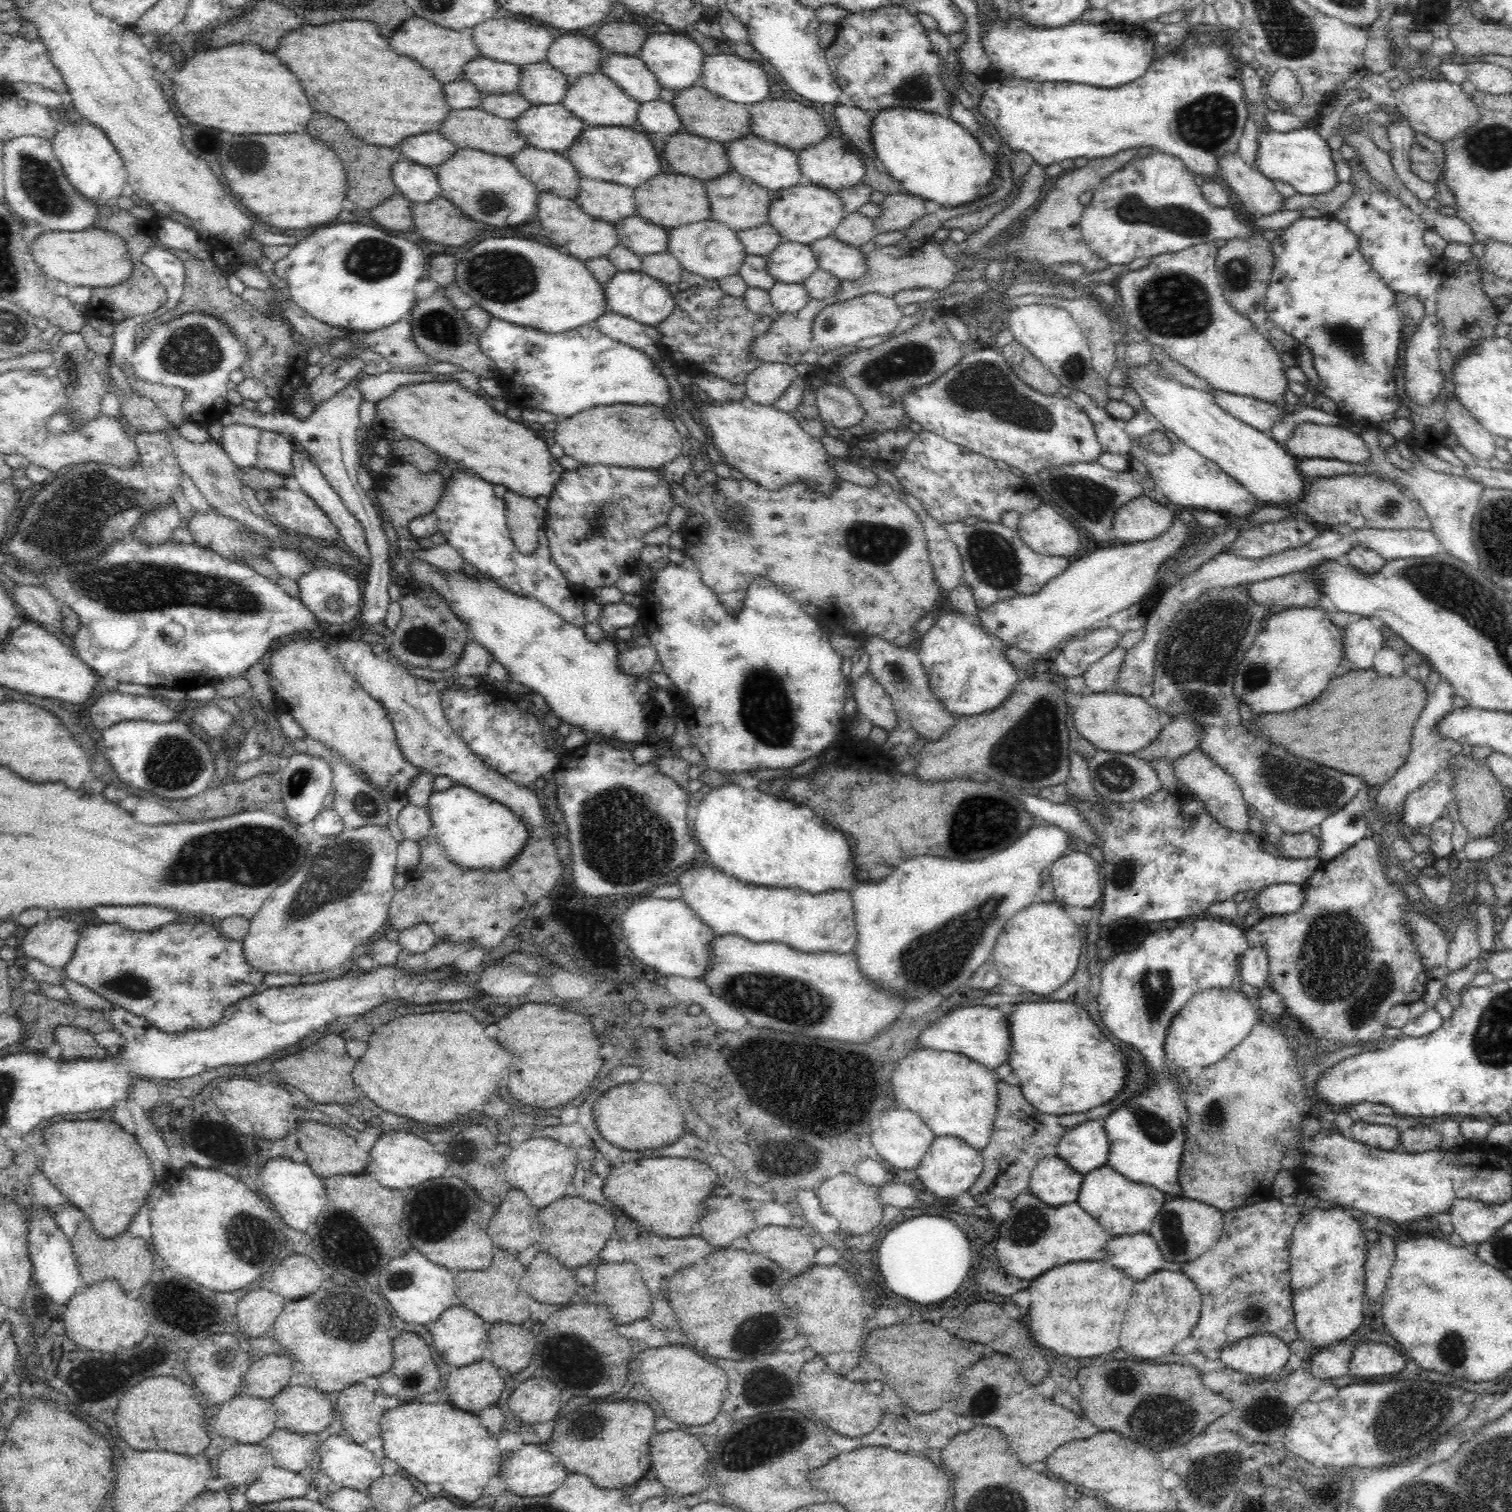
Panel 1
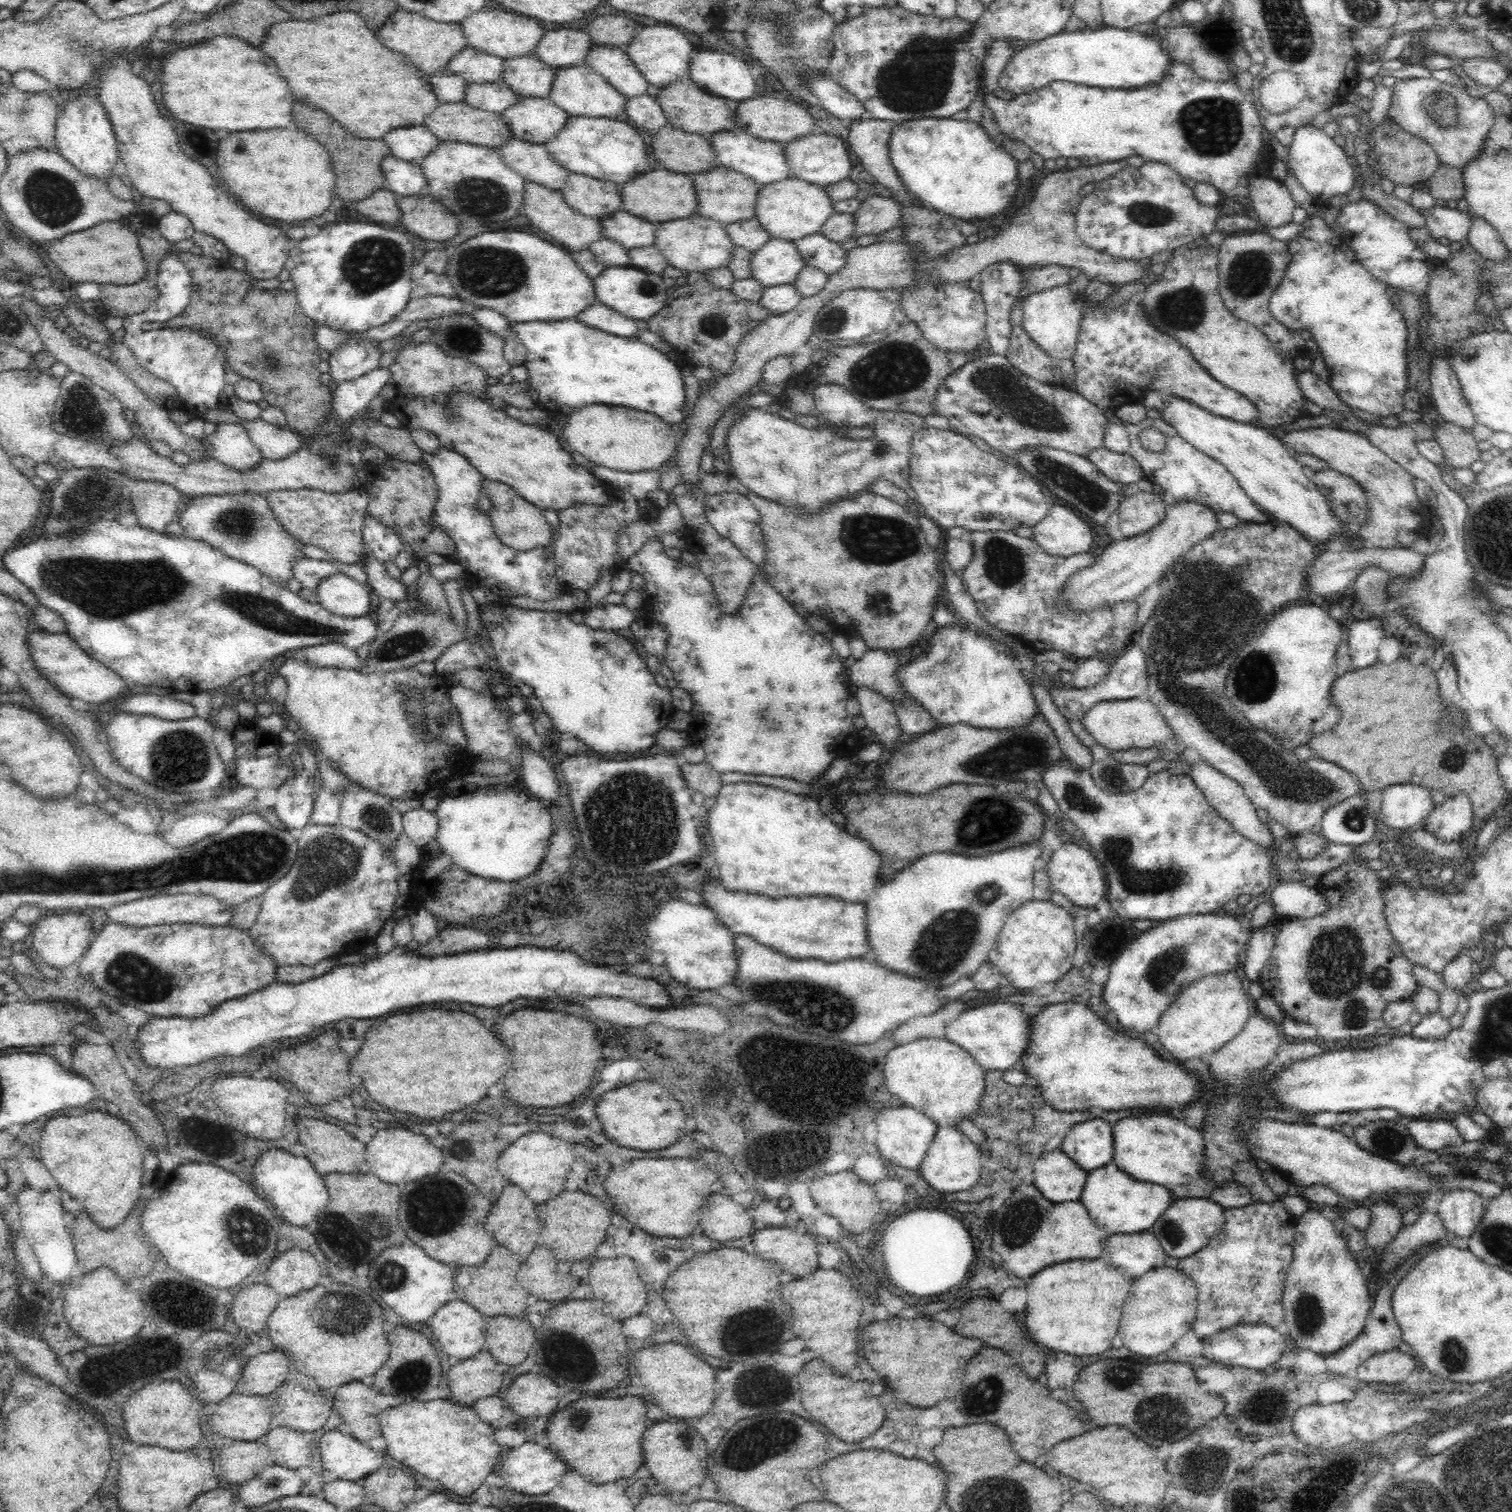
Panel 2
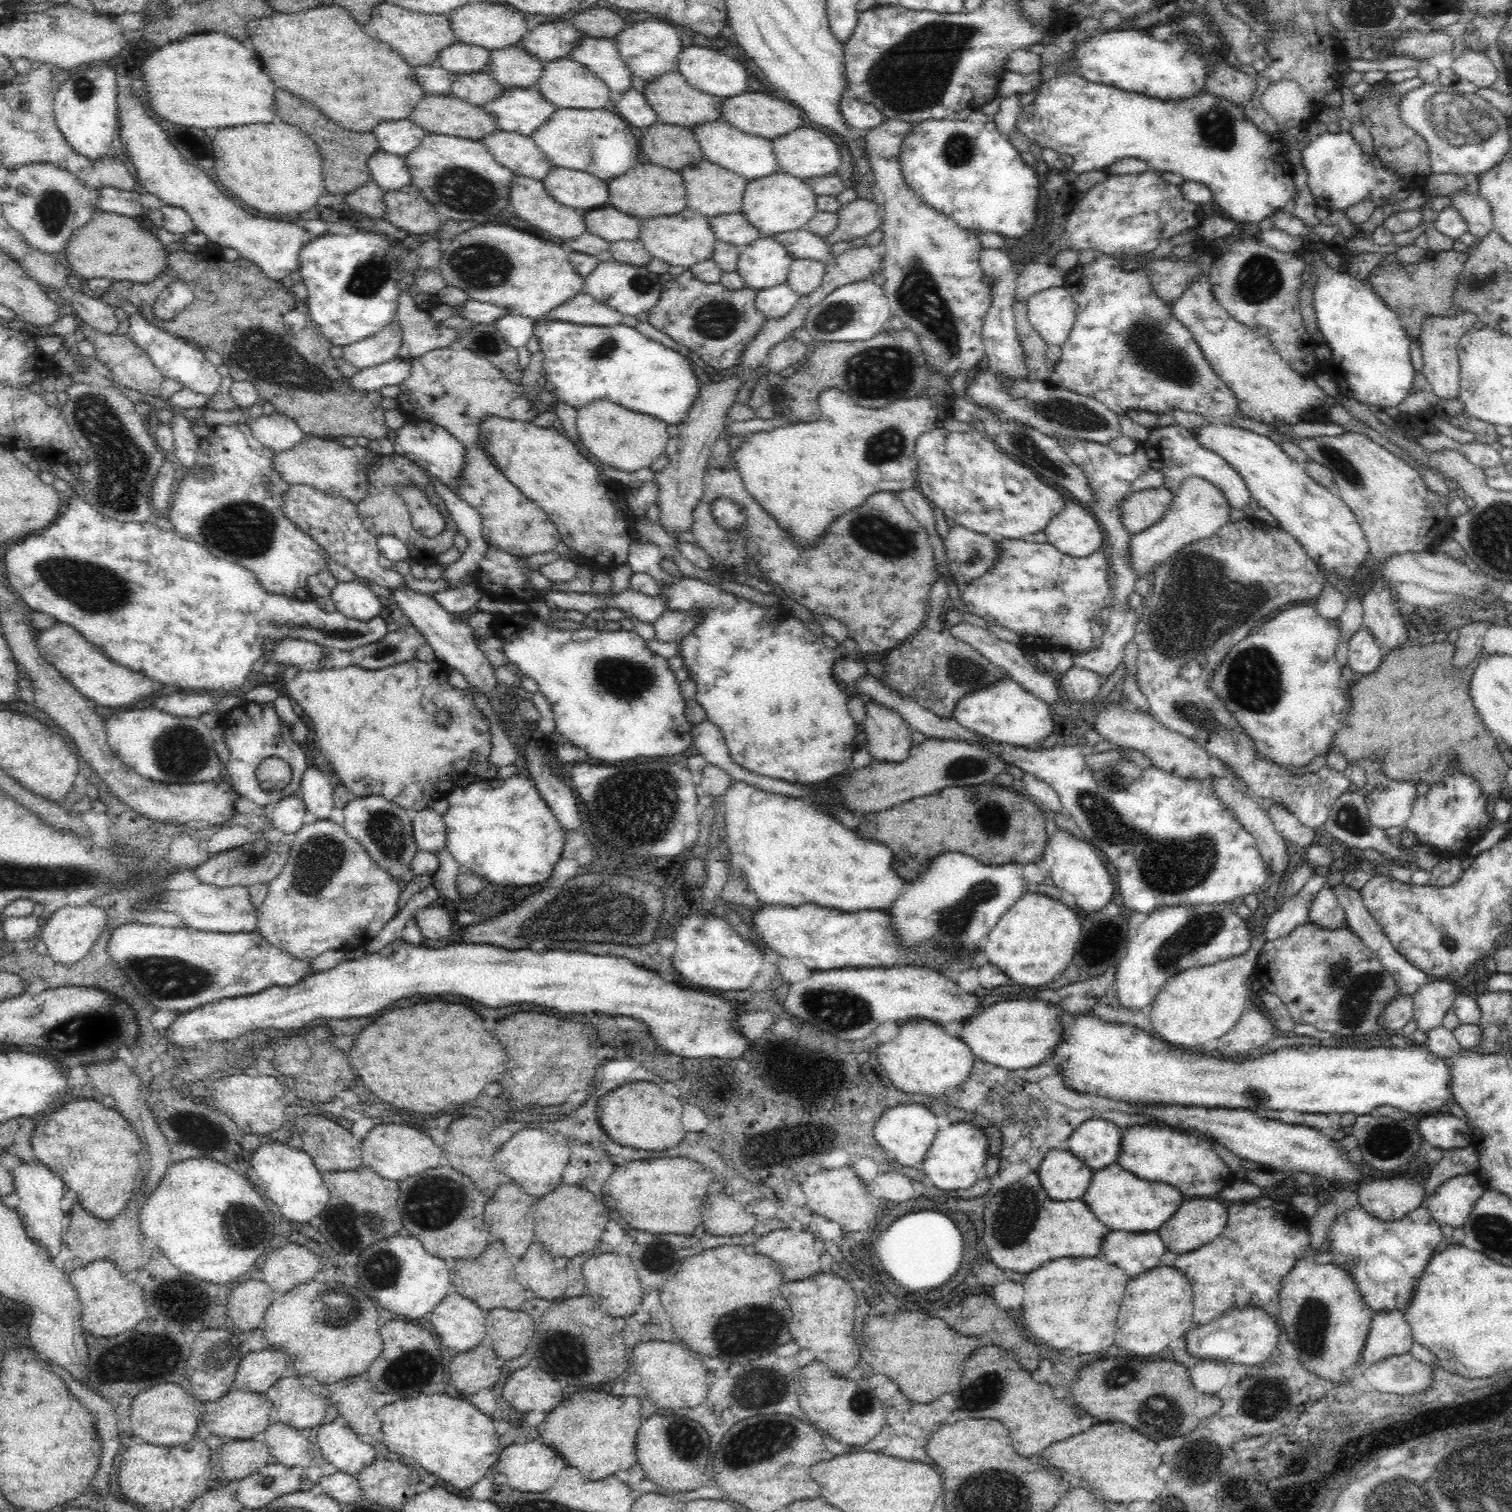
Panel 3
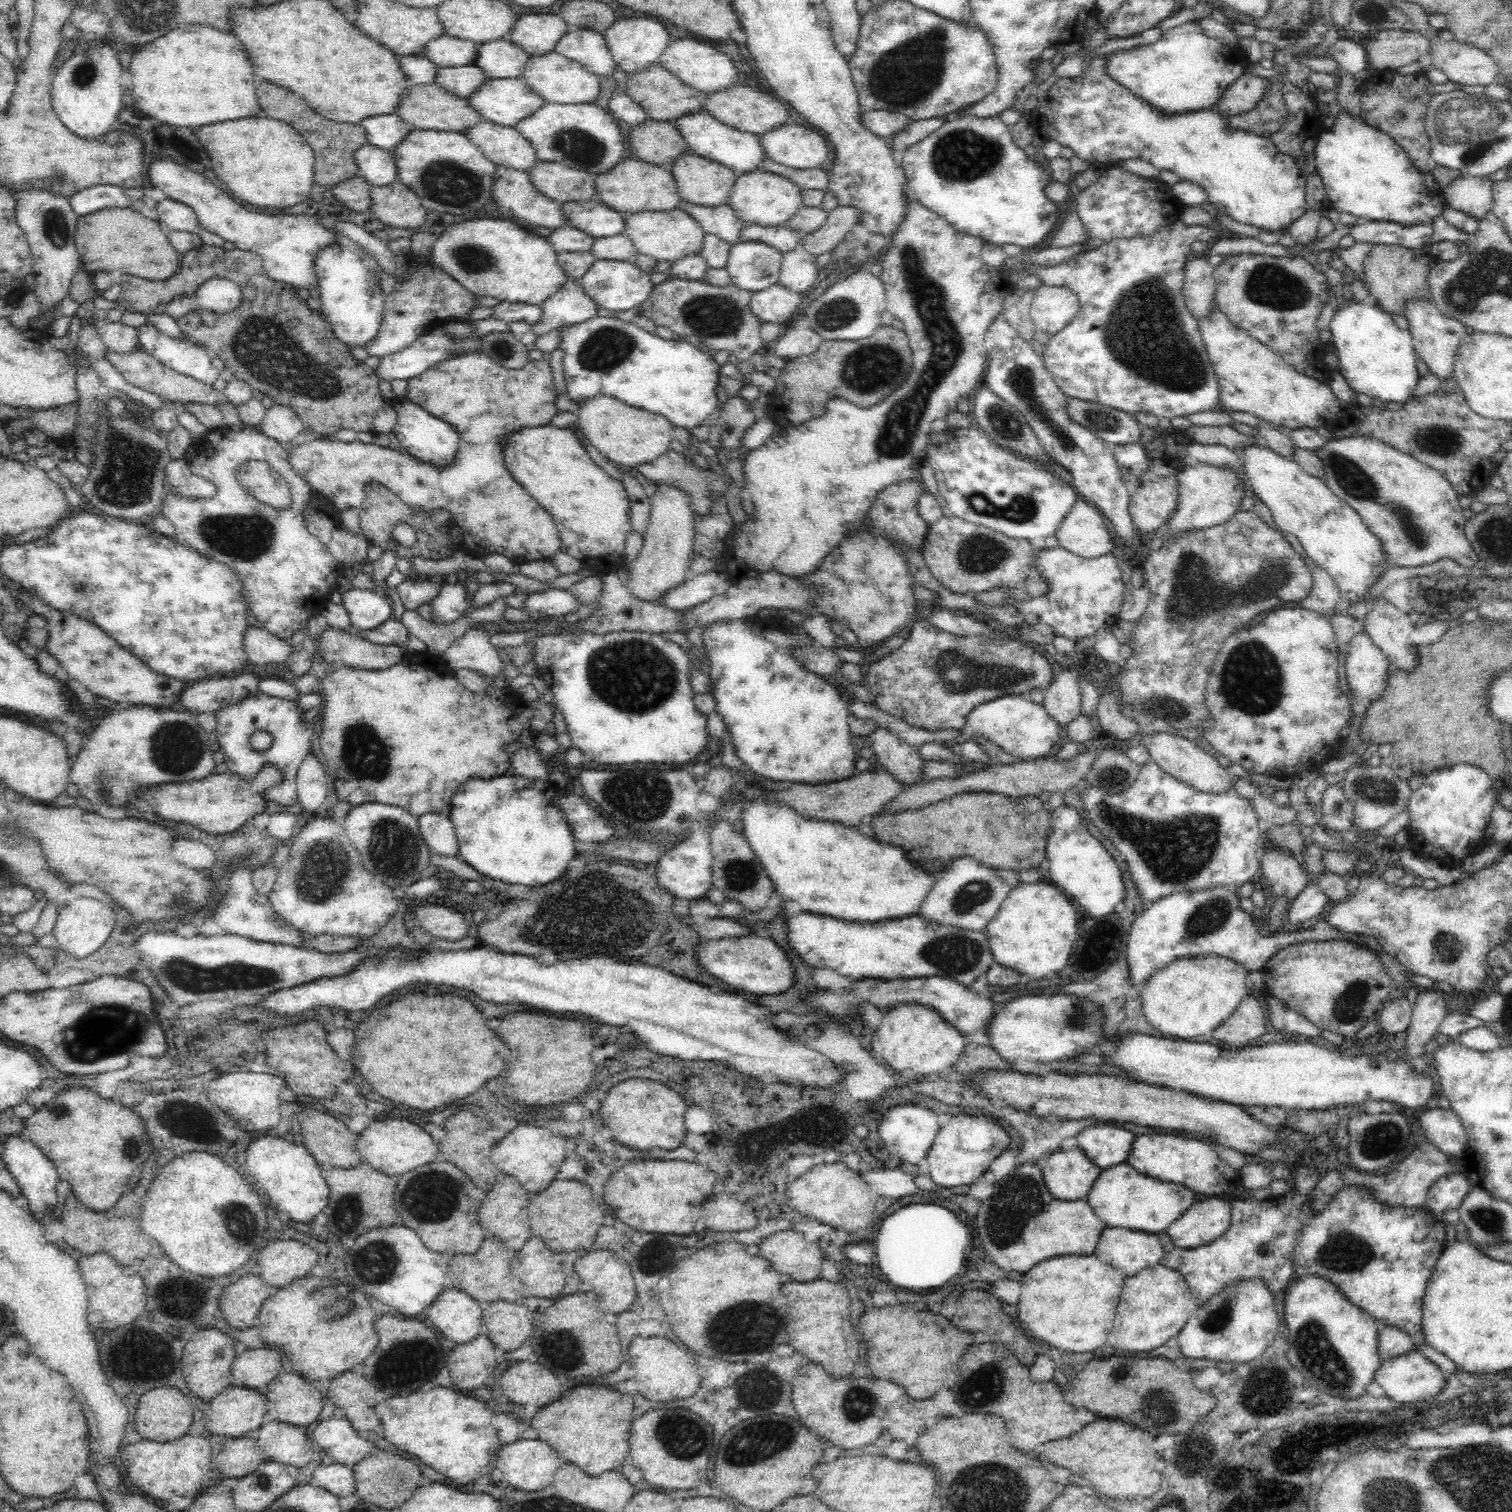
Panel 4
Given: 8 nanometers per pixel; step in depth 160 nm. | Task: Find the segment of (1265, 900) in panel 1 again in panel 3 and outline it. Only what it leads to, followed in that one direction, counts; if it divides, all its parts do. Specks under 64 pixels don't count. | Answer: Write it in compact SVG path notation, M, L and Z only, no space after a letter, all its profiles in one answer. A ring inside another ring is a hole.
M1324 886L1308 904L1308 925L1327 927L1332 930L1347 926L1344 909L1337 901L1332 887Z

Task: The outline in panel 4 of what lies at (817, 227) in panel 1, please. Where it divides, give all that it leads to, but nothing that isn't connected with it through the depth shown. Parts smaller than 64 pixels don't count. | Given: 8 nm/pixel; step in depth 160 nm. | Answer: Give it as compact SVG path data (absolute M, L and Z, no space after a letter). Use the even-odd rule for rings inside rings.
M756 169L736 177L736 180L730 193L729 205L735 210L736 216L748 225L786 225L798 210L806 207L802 189L789 178L779 174Z

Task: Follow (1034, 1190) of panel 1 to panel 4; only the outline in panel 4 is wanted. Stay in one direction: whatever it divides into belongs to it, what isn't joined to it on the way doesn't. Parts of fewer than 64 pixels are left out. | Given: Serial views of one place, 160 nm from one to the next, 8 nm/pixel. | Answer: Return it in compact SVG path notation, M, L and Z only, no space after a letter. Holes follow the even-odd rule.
M1080 1147L1048 1154L1041 1162L1041 1170L1050 1194L1066 1201L1084 1199L1102 1172Z

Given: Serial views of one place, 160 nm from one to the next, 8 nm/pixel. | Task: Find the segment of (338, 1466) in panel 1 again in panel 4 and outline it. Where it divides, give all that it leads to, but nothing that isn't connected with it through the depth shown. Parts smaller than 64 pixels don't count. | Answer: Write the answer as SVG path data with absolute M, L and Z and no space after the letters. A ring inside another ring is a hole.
M333 1416L314 1428L313 1438L334 1463L352 1467L368 1458L375 1448L374 1440L363 1440L343 1416ZM372 1444L372 1446L370 1446Z

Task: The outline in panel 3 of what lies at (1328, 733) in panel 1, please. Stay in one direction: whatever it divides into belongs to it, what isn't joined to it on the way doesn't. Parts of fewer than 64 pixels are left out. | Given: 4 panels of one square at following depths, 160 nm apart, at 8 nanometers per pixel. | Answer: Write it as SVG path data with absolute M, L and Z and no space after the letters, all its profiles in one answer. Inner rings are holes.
M1448 641L1431 642L1428 646L1405 643L1394 650L1385 651L1376 670L1350 686L1350 720L1332 738L1330 748L1342 748L1348 762L1360 762L1368 750L1380 750L1382 758L1386 758L1382 760L1379 772L1390 779L1415 785L1422 782L1434 785L1454 773L1466 773L1477 780L1483 796L1498 793L1505 784L1508 765L1494 743L1495 736L1483 724L1480 713L1472 706L1472 700L1468 700L1473 665L1468 666L1464 672L1456 671L1452 667L1452 654L1454 643Z

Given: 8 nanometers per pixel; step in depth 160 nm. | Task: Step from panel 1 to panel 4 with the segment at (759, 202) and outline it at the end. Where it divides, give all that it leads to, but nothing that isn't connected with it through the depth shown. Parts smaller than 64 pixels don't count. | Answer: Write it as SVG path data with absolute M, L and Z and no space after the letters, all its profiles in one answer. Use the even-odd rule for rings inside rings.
M689 151L671 168L682 201L694 206L728 205L736 174L731 168Z

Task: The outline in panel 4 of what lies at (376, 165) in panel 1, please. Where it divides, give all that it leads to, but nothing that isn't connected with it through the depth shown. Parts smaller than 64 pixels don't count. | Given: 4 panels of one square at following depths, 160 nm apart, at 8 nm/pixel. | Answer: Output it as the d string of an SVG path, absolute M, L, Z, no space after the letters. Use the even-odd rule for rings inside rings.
M260 84L256 88L258 103L262 110L262 116L284 121L293 126L313 148L315 154L314 180L315 184L333 187L339 182L360 174L359 166L355 159L355 152L367 142L367 134L364 127L350 123L334 122L316 113L301 96L274 86L274 84Z

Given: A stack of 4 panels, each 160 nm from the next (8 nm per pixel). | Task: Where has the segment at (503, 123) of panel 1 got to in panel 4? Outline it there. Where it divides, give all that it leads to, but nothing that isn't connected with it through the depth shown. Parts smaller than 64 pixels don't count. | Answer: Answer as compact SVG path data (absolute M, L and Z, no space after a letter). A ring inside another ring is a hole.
M438 83L429 85L411 85L401 98L397 115L407 122L411 127L420 130L439 130L448 132L465 133L467 130L482 119L480 113L476 112L468 100L449 93Z

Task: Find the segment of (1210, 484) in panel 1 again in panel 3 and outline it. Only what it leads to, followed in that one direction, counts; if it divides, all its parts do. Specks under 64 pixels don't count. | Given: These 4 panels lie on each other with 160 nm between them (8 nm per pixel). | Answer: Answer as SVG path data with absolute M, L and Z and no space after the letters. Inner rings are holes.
M1178 424L1157 425L1148 429L1147 435L1148 439L1138 443L1138 446L1142 447L1146 452L1148 468L1161 472L1163 476L1162 486L1166 490L1170 490L1170 492L1175 494L1188 477L1200 477L1214 485L1216 489L1220 489L1220 493L1224 493L1230 508L1242 510L1248 518L1254 517L1257 506L1248 492L1244 479L1220 455L1214 454L1212 450L1208 451L1200 447L1200 444L1190 433L1190 429Z

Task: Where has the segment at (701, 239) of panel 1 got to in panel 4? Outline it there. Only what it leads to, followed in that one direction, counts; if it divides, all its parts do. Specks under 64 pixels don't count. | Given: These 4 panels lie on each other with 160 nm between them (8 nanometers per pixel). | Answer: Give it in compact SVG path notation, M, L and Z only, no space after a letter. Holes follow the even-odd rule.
M680 207L667 211L642 211L626 214L625 232L640 254L659 261L672 262L679 258L700 254L705 232L696 219Z

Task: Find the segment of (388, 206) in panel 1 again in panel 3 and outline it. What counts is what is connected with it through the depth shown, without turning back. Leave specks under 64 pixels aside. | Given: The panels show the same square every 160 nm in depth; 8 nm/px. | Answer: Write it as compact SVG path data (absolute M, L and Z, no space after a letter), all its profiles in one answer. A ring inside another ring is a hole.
M370 180L359 189L349 192L344 198L354 210L372 218L384 218L386 214L384 195L385 190L382 190L377 182Z

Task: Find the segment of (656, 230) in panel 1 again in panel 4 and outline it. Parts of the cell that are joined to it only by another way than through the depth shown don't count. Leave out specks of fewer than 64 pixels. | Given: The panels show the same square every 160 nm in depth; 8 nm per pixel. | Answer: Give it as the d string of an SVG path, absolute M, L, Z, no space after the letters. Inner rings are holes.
M594 198L586 202L563 202L564 216L574 225L595 239L614 237L625 232L624 214Z

